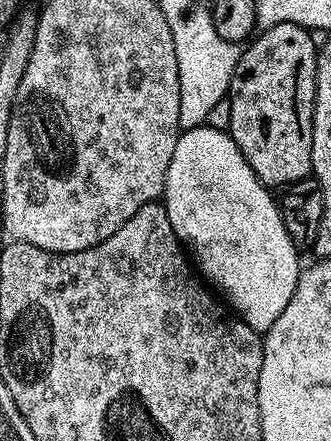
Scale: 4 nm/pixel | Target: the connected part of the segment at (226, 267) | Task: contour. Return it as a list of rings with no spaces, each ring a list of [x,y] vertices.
[[[210,127],[182,132],[177,138],[175,155],[167,171],[163,204],[178,241],[187,247],[200,276],[210,286],[218,285],[221,288],[220,296],[228,302],[232,312],[251,328],[258,331],[271,328],[275,319],[283,315],[283,307],[291,303],[291,295],[302,270],[302,266],[297,265],[299,250],[287,235],[274,194],[255,175],[241,148],[233,142],[228,132]]]

